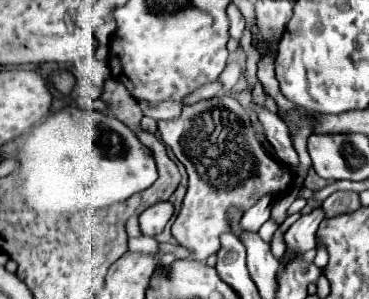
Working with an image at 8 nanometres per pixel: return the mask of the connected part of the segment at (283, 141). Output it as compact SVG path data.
M251 104L251 108L259 114L259 120L261 120L263 128L265 128L265 136L267 136L269 144L273 146L277 160L285 162L287 166L299 166L297 152L293 150L293 144L291 144L291 138L289 138L289 130L283 124L283 120L277 114L273 114L273 112L257 106L257 104Z

